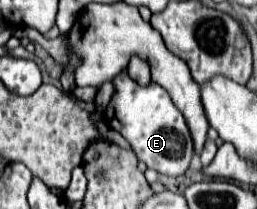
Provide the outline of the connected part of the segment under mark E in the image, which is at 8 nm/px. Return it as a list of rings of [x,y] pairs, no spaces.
[[[128,71],[118,73],[112,83],[114,97],[104,115],[104,119],[110,119],[108,125],[130,143],[132,151],[148,169],[154,169],[162,175],[182,175],[194,157],[194,149],[190,143],[188,125],[172,103],[168,91],[156,83],[138,85],[134,79],[130,79]]]

